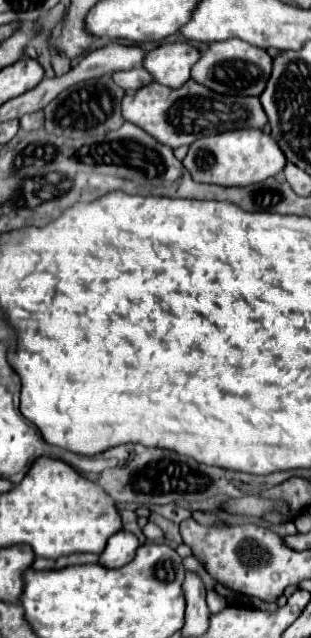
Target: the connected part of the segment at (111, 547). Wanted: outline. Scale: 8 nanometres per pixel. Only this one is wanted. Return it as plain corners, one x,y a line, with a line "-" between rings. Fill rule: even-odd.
121,530
109,538
107,548
99,556
99,564
105,568
121,568
129,564
129,560
135,556
137,546
139,546
137,536
127,530

